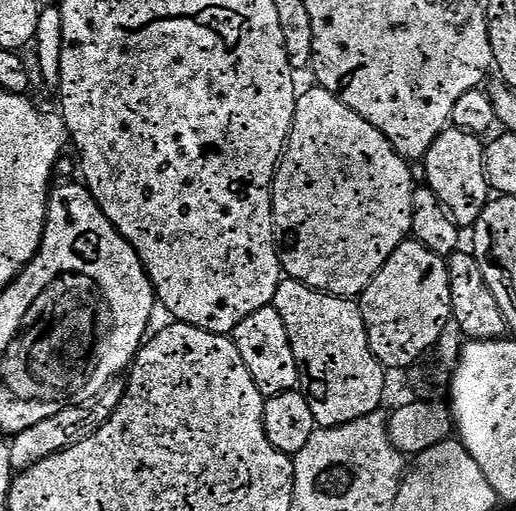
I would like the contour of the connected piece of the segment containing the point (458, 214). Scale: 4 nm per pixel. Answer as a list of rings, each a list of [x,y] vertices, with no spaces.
[[[449,126],[437,138],[434,146],[430,146],[422,161],[424,172],[428,175],[427,187],[432,188],[442,198],[457,224],[464,230],[475,226],[490,199],[488,175],[484,165],[485,147],[485,141],[479,135]]]

